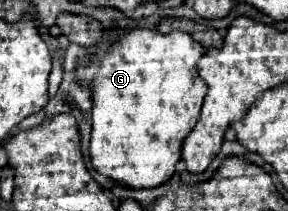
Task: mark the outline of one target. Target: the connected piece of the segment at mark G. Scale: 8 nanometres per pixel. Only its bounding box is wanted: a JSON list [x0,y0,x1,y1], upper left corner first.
[78,28,206,188]

